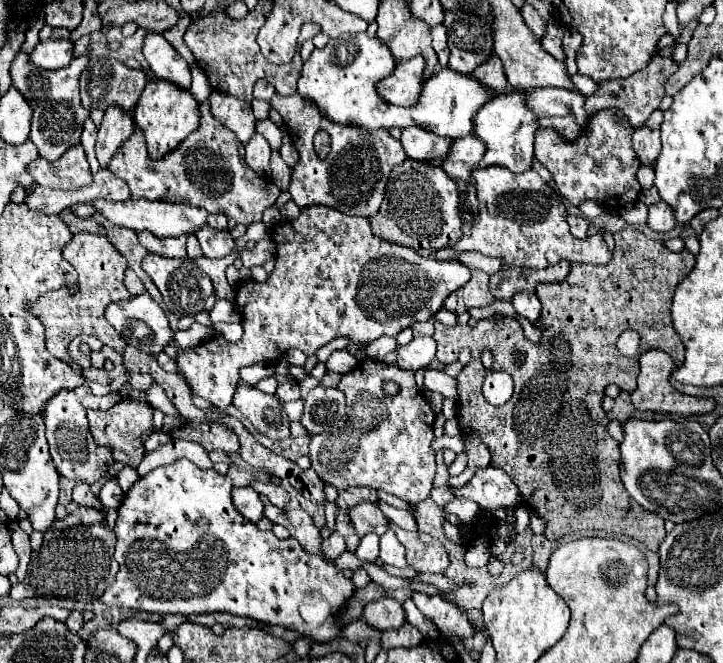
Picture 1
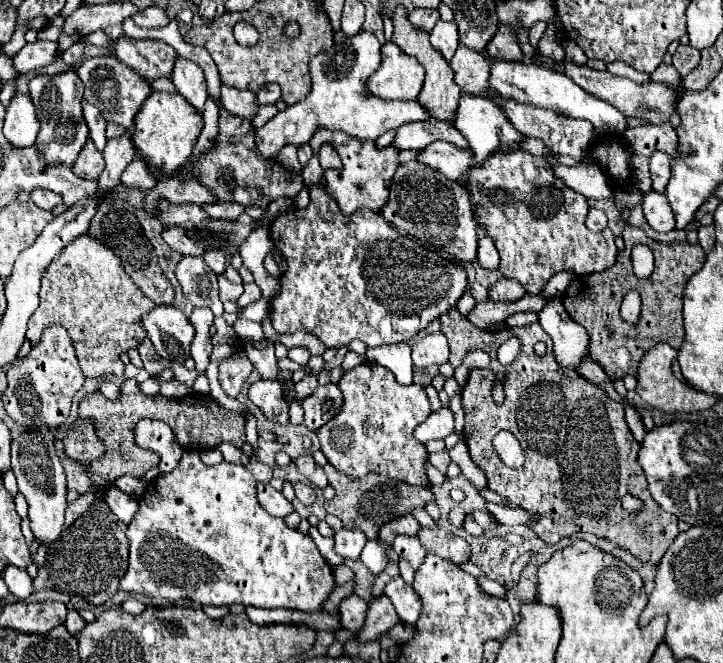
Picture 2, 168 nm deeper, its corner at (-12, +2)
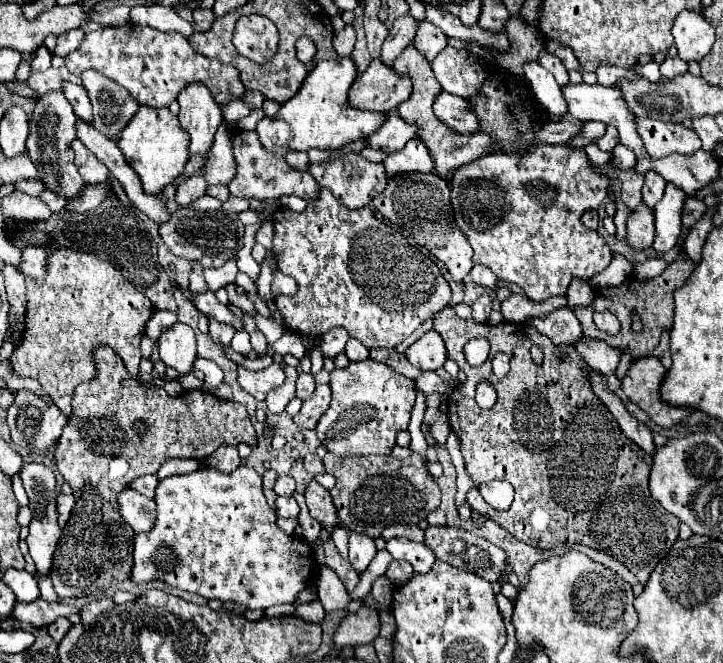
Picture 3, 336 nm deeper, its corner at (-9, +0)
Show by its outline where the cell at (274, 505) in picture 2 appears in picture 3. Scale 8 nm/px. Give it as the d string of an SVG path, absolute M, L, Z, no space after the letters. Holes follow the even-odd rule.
M277 497L277 517L291 517L297 519L299 515L299 505L293 497Z

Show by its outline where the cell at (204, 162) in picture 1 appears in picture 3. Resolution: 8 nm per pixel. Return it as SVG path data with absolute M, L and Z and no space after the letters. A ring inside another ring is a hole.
M233 131L233 153L237 161L237 175L229 183L229 191L235 197L245 197L245 199L279 199L283 195L297 195L301 199L313 201L319 195L319 183L309 175L307 171L297 171L287 165L283 157L273 155L271 151L265 151L261 147L261 141L257 139L255 131Z

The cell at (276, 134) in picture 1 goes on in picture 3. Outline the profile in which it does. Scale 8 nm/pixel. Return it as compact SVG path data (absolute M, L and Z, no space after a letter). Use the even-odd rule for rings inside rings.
M289 153L289 155L285 155L285 159L293 169L299 169L299 171L307 171L307 167L309 167L307 153Z

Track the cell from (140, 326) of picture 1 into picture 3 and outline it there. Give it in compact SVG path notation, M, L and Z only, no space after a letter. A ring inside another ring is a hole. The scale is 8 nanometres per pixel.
M175 323L159 337L157 345L159 345L161 361L167 367L175 369L177 373L193 371L197 349L195 349L195 333L189 325Z

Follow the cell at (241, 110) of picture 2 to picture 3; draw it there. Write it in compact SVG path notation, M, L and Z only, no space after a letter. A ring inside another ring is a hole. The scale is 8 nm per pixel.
M135 23L121 27L101 27L97 31L85 33L81 47L65 57L65 67L75 77L87 69L93 69L125 87L139 105L153 109L169 107L169 103L175 101L177 95L191 83L205 85L219 105L231 103L245 93L239 71L235 67L223 65L217 59L203 57L177 31L163 33L153 27L139 27Z

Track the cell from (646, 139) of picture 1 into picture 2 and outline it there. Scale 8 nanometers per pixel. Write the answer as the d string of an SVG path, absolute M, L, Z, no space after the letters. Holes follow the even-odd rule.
M654 151L650 157L650 173L652 173L652 189L664 193L670 179L670 155L662 151Z

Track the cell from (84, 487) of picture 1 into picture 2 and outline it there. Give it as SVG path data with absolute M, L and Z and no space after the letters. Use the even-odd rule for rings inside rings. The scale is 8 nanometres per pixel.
M108 485L104 491L102 491L102 499L104 503L110 507L110 511L124 523L128 523L134 513L138 511L138 501L130 499L130 495L122 493L118 487L114 485Z

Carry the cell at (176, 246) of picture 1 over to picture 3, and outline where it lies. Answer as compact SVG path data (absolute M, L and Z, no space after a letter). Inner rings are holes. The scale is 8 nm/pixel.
M179 209L171 215L167 223L159 227L159 235L177 257L199 261L201 257L223 257L233 259L243 247L245 225L239 221L237 213L225 211L197 211L197 209Z

